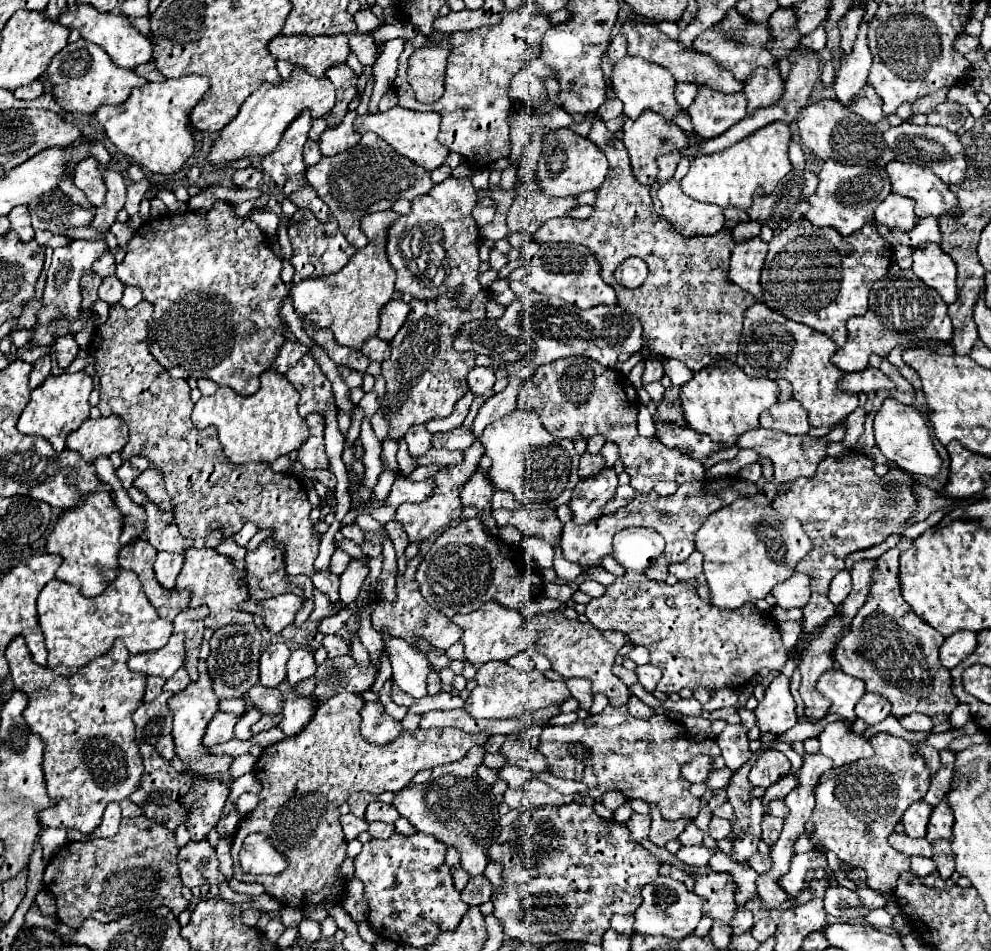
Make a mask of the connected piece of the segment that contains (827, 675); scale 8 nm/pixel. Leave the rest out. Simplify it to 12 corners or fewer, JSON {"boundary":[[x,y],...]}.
{"boundary":[[841,669],[819,677],[817,689],[833,703],[829,709],[855,721],[853,707],[865,683]]}

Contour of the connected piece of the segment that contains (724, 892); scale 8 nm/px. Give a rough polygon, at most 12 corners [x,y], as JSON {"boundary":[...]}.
{"boundary":[[703,875],[695,893],[705,899],[703,915],[729,923],[735,915],[735,879]]}

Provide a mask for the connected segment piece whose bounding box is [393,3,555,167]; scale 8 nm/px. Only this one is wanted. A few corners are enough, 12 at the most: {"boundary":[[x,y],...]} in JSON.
{"boundary":[[537,7],[449,35],[445,95],[419,103],[405,43],[399,105],[441,115],[439,143],[479,167],[511,153],[509,81],[541,55]]}

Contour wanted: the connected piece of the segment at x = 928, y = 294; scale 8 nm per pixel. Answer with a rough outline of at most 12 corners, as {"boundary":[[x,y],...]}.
{"boundary":[[915,275],[883,277],[833,355],[843,373],[911,339],[953,337],[947,305]]}

